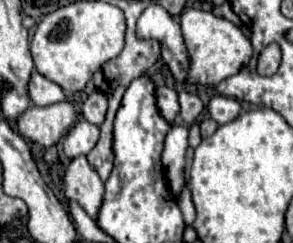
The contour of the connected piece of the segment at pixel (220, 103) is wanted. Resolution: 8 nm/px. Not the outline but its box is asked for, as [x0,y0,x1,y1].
[208,95,242,123]

